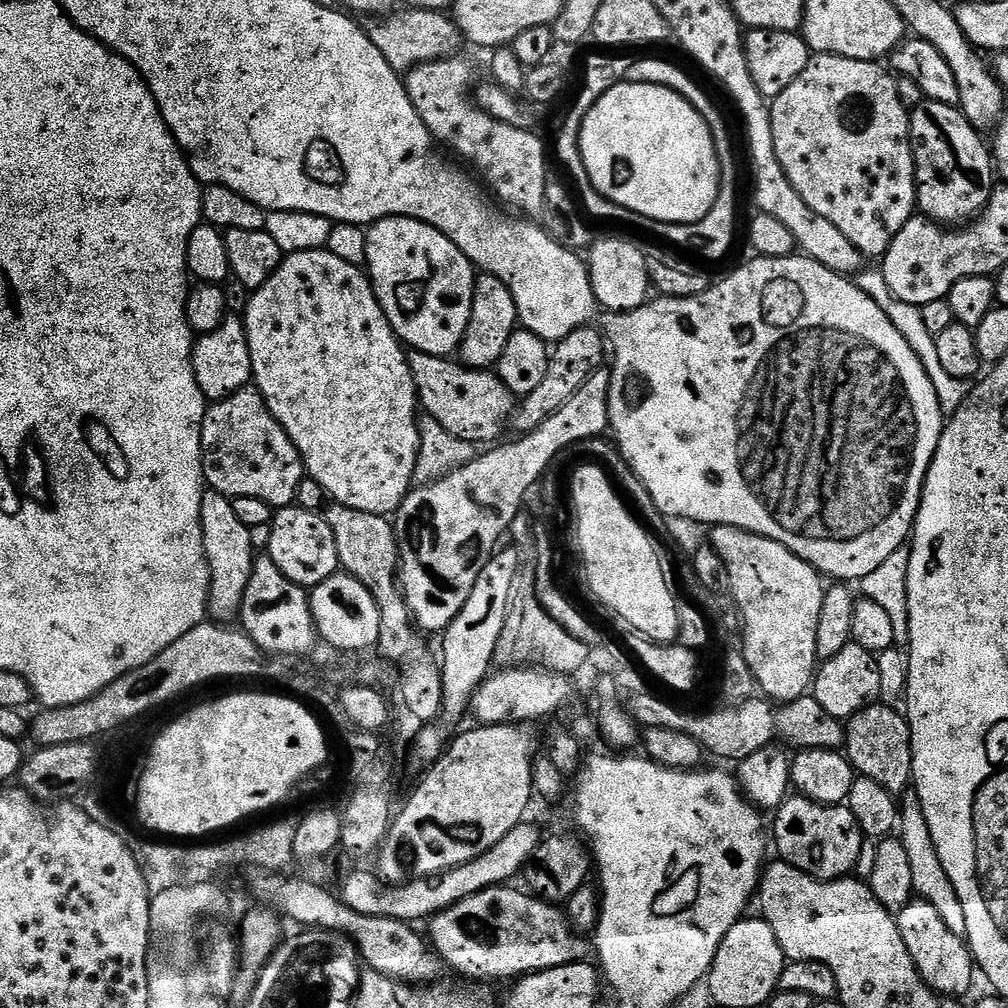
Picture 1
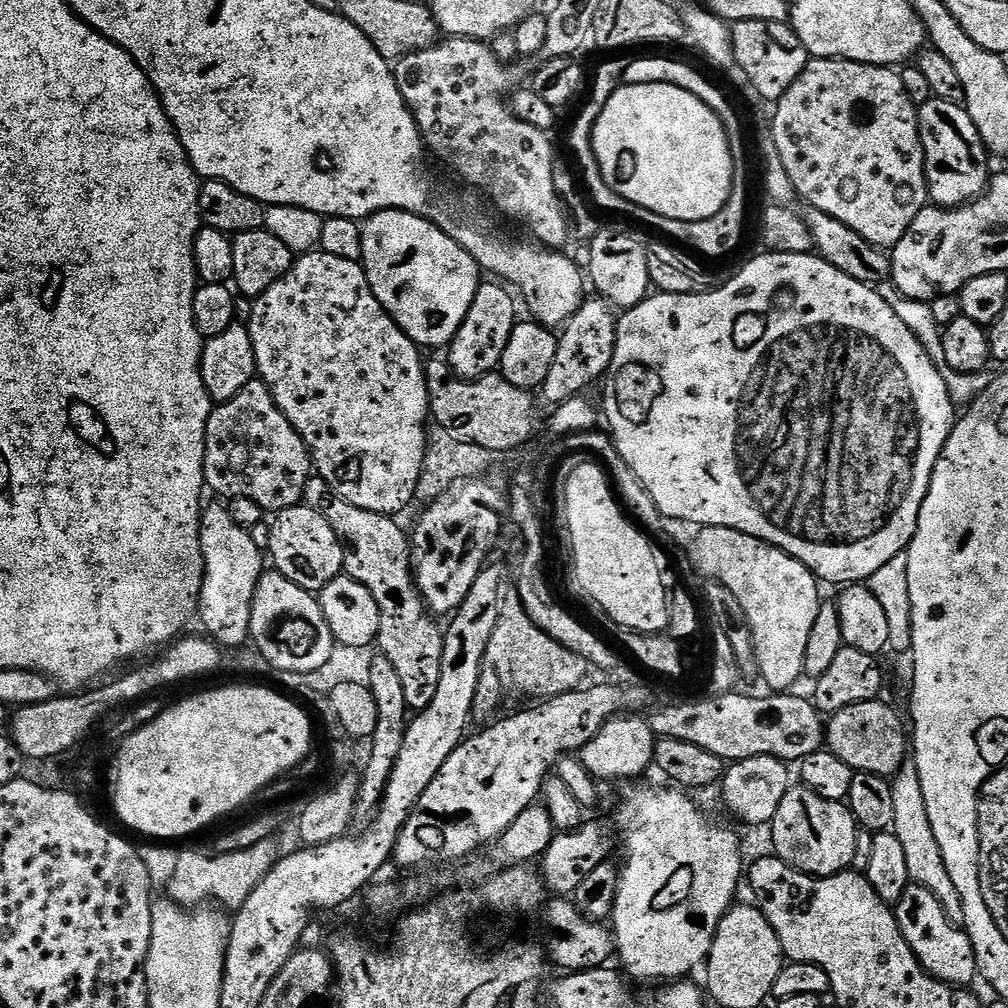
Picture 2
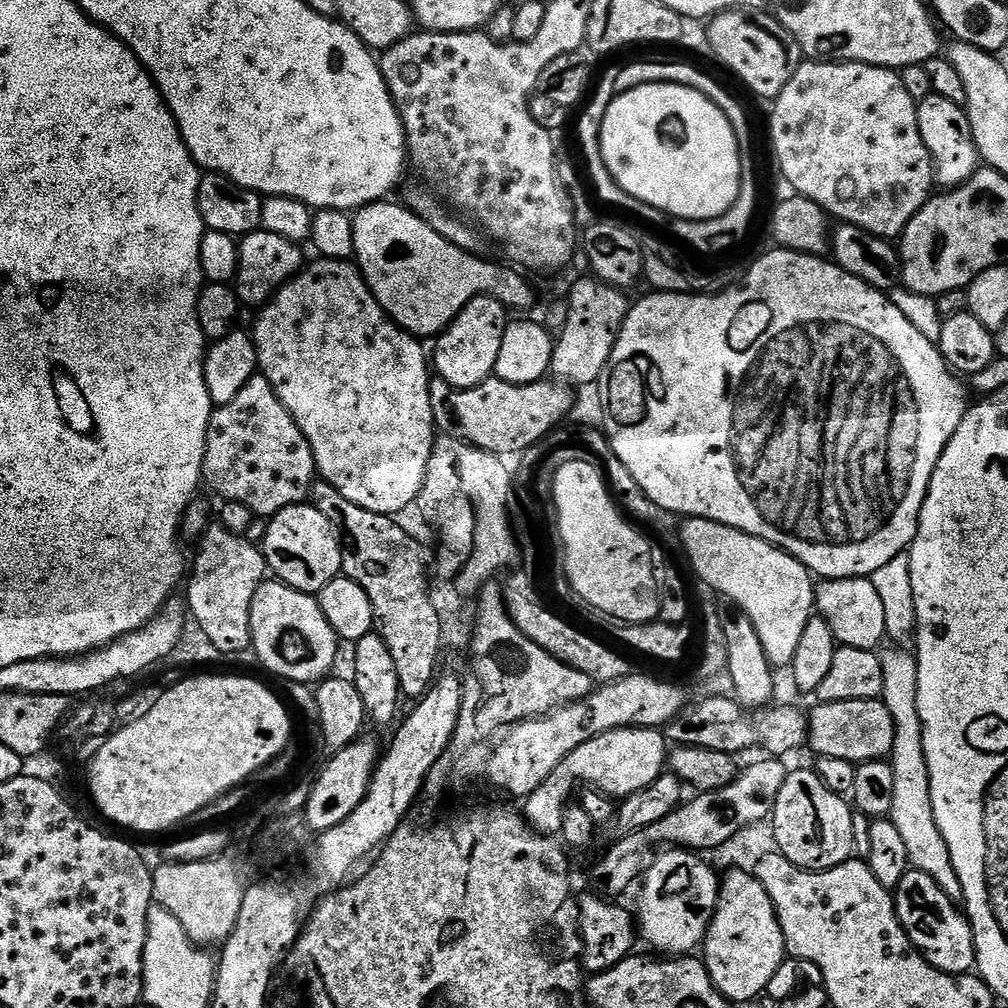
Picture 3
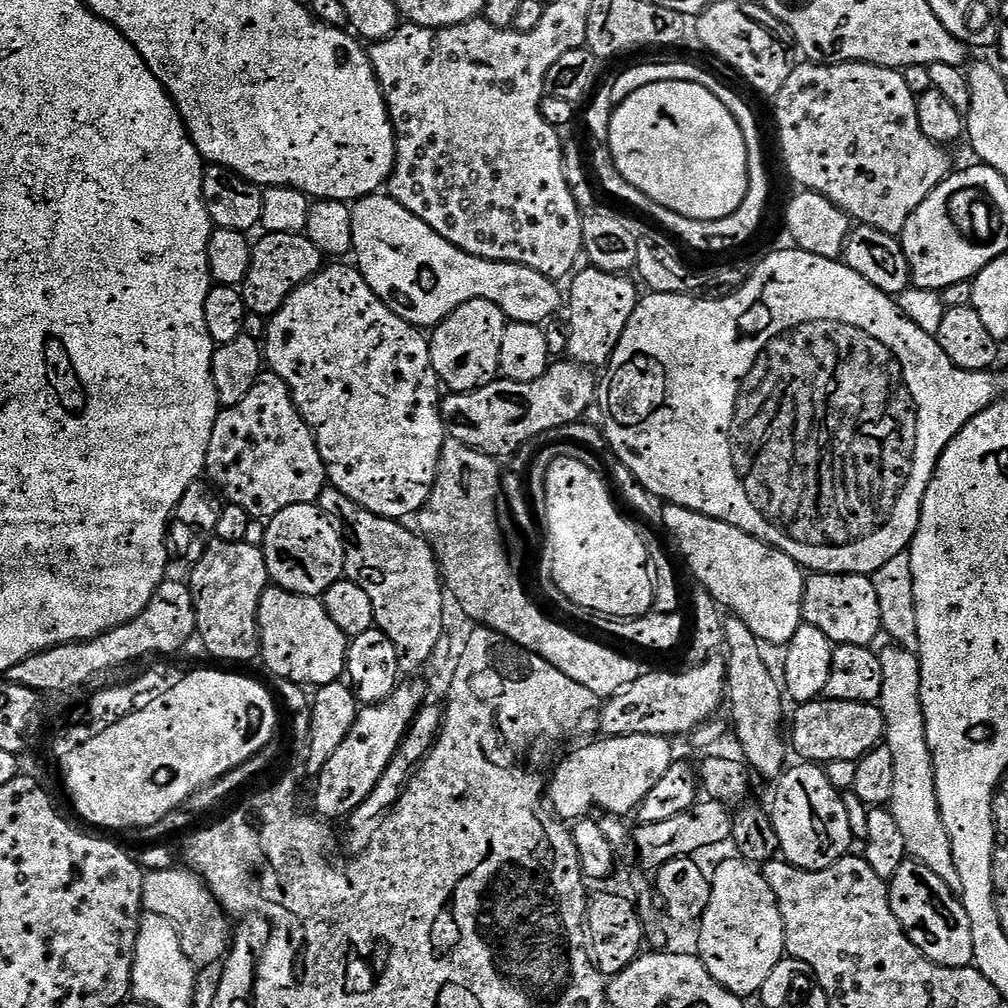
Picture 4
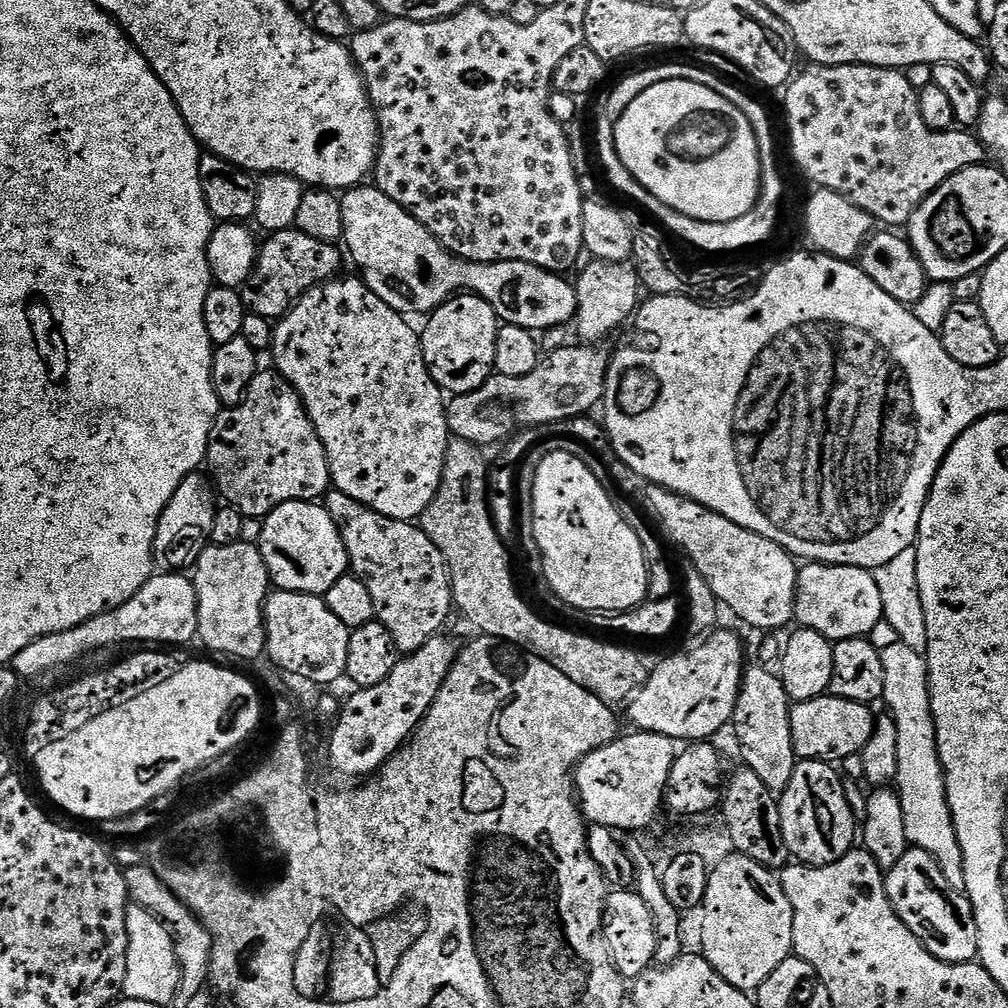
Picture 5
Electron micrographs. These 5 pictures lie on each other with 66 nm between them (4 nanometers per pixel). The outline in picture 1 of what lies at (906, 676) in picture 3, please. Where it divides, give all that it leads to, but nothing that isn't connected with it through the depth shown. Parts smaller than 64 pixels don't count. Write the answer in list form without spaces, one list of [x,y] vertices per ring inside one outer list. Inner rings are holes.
[[[908,794],[903,797],[898,808],[898,838],[902,846],[906,846],[906,854],[910,857],[910,871],[914,877],[913,893],[919,899],[930,902],[942,922],[954,934],[966,937],[966,910],[962,910],[962,902],[958,898],[958,890],[954,890],[954,882],[942,870],[942,858],[938,858],[938,850],[934,850],[934,838],[930,838],[930,826],[926,826],[926,814],[922,814],[920,799],[915,794]]]

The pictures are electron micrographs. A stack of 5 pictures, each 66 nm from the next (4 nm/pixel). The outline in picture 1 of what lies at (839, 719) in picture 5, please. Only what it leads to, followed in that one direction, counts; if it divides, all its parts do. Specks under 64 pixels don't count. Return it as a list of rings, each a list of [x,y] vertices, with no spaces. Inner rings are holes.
[[[877,702],[854,714],[844,730],[842,752],[852,764],[853,772],[878,782],[893,798],[900,798],[912,784],[912,735],[907,719],[895,710],[895,707]]]

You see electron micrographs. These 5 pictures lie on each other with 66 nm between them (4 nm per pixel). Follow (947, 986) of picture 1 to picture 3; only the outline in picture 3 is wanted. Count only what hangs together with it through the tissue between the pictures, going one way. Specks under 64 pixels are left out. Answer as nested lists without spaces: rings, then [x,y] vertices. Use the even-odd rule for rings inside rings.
[[[909,870],[894,889],[894,899],[896,917],[900,919],[905,934],[935,968],[952,976],[963,976],[975,969],[976,947],[967,915],[958,907],[957,901],[951,900],[946,890],[930,878],[930,874]]]

